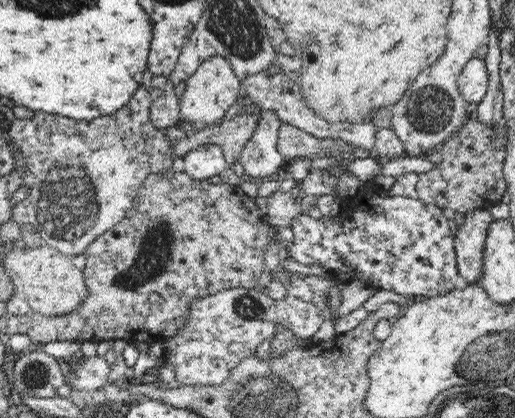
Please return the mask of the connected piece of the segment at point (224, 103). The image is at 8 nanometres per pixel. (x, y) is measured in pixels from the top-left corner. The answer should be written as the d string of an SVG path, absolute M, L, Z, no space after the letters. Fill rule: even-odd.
M221 55L203 60L193 75L186 79L186 88L179 97L179 125L189 123L192 132L201 131L221 122L225 112L237 101L240 79L233 72L231 62Z

